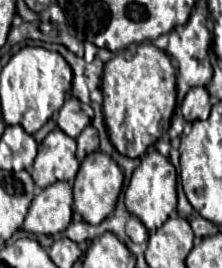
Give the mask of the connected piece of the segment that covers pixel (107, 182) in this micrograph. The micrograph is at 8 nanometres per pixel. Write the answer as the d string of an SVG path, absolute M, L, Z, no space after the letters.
M104 152L88 154L78 170L76 182L74 182L74 212L78 212L88 224L100 224L106 216L110 216L116 208L118 194L122 190L122 170L120 166Z

